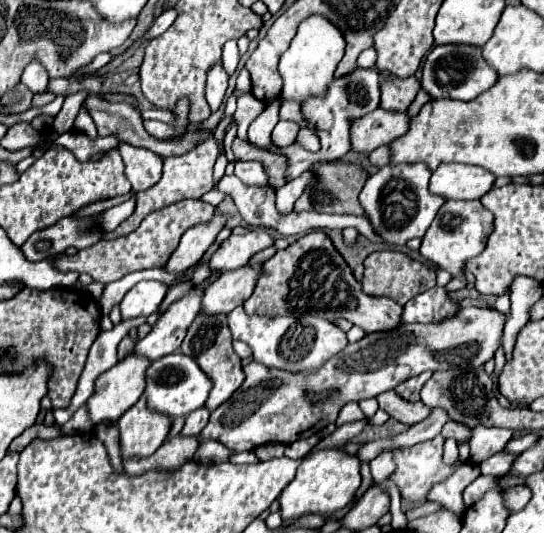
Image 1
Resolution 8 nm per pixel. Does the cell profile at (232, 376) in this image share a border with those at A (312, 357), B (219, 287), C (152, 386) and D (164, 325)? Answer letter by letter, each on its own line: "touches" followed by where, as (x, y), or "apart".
A: touches (228, 327)
B: touches (211, 315)
C: touches (202, 372)
D: touches (186, 331)

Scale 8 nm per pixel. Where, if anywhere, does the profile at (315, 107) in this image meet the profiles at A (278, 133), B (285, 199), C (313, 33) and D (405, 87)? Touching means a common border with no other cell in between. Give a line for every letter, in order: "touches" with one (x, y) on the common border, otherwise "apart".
A: touches (285, 146)
B: touches (299, 174)
C: touches (318, 96)
D: touches (379, 93)

